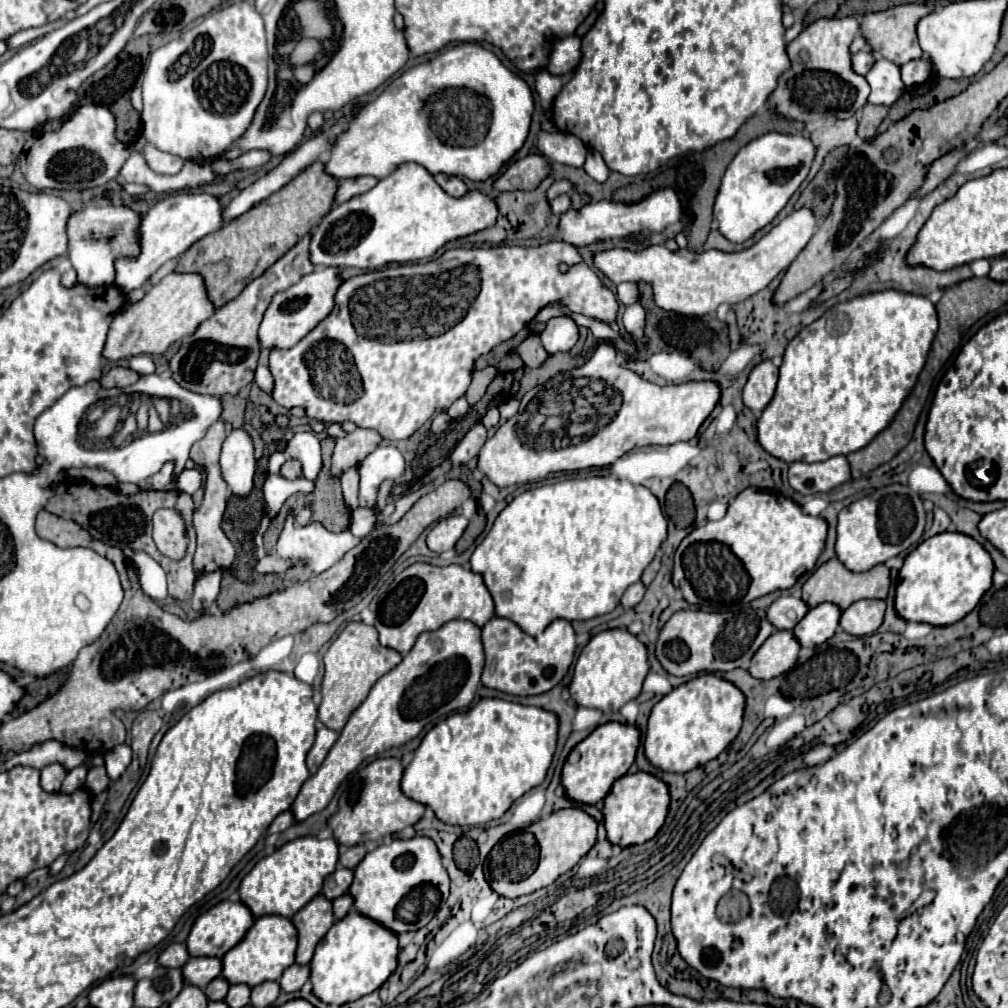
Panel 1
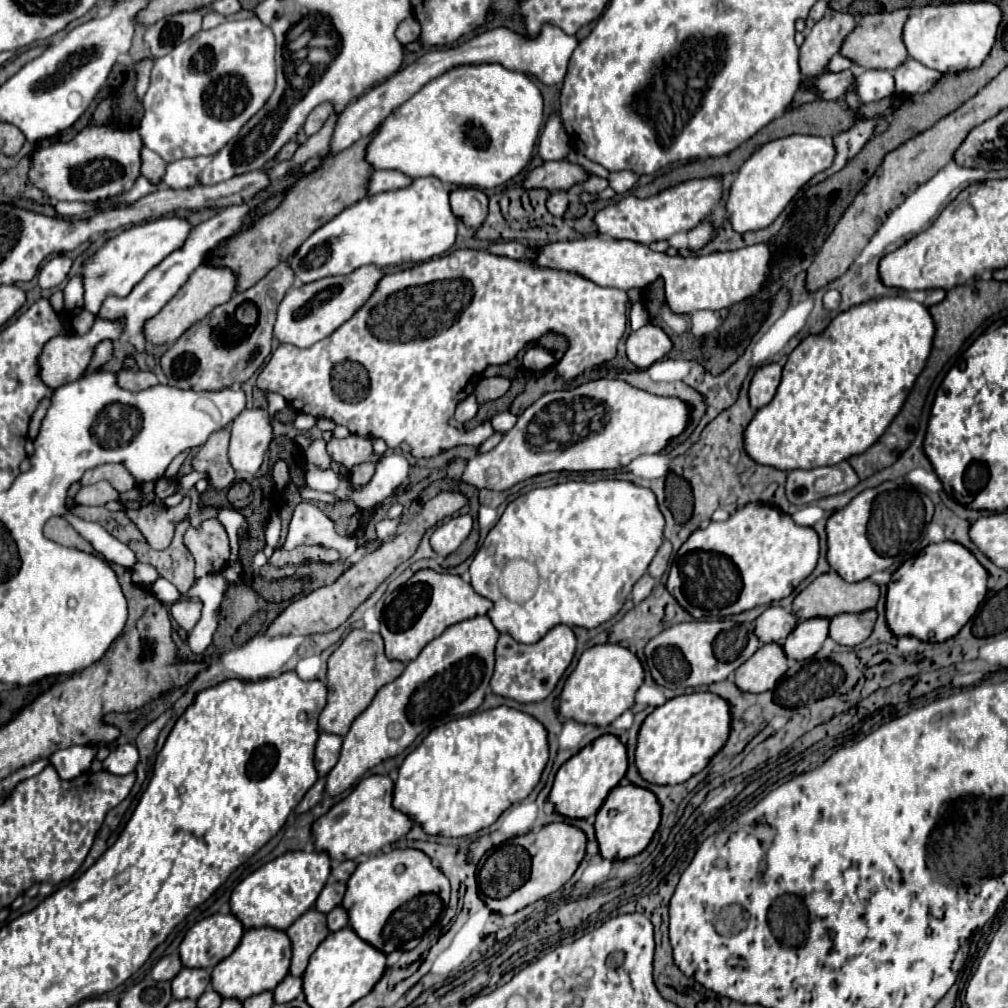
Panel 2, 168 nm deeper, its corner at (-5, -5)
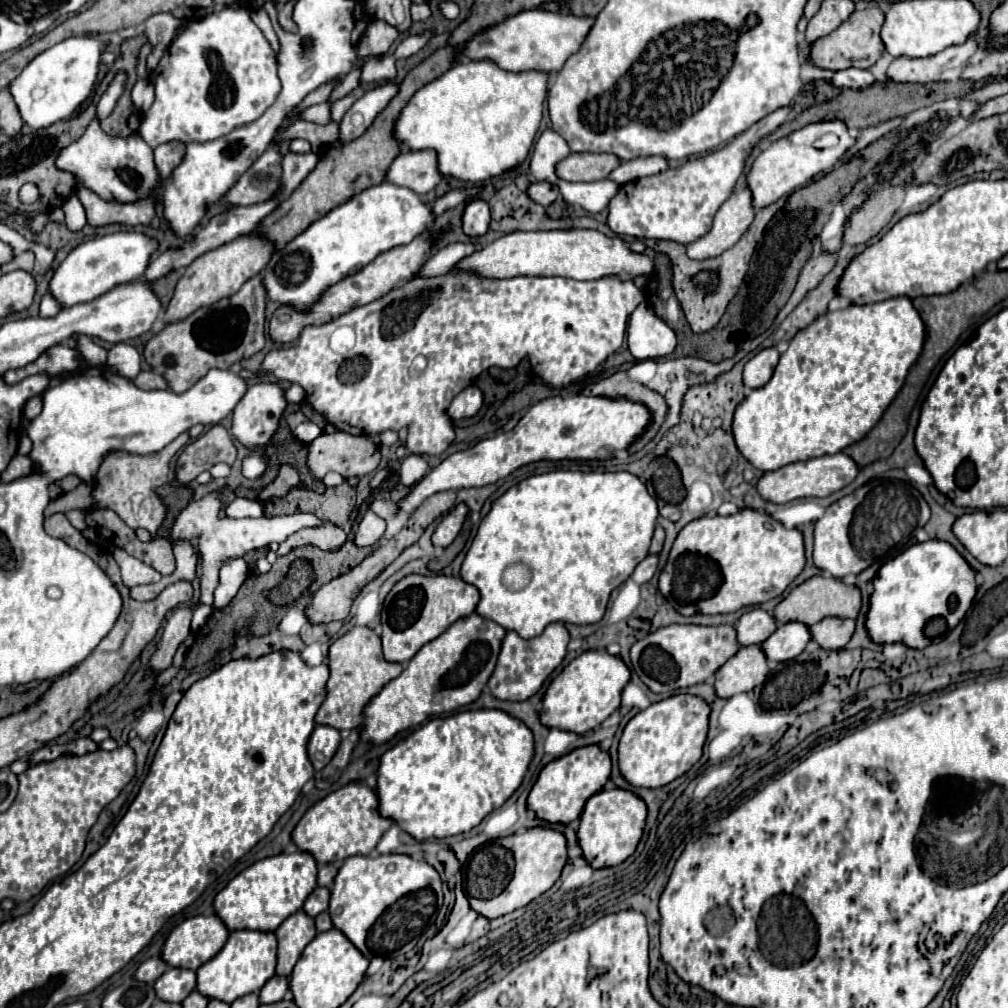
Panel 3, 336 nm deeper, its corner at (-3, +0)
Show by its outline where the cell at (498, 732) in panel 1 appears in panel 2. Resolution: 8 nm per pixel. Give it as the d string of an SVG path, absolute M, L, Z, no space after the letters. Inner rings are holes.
M507 706L477 712L433 728L423 738L423 742L403 760L399 766L399 778L393 788L393 808L421 824L425 834L447 838L469 836L481 828L491 826L511 804L527 798L537 786L547 760L547 730L539 720Z

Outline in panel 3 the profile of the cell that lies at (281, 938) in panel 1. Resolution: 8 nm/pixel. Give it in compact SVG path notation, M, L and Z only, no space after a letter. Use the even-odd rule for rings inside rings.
M231 931L223 949L205 965L197 969L197 991L207 999L233 1003L237 997L257 993L277 967L277 937L271 931Z

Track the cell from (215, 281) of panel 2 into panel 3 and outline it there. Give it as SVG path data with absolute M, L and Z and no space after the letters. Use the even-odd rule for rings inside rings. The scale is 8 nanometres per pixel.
M253 235L237 237L235 241L219 247L219 249L203 253L185 269L183 277L179 279L173 299L163 313L163 323L171 325L173 321L183 321L185 317L189 317L189 313L197 311L199 307L213 305L219 299L233 295L237 289L241 289L241 285L247 279L251 279L263 271L263 267L269 263L271 253L273 253L273 245L269 241L265 241L261 237L253 237Z

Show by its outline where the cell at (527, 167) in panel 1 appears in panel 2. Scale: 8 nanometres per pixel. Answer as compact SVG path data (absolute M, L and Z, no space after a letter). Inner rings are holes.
M559 160L559 162L545 162L543 166L535 168L523 186L545 188L549 192L553 190L567 192L571 186L583 184L587 178L589 178L589 172L583 166L573 164L569 160Z

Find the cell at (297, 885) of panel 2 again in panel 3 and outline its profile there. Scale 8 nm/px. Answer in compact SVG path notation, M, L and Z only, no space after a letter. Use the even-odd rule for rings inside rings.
M281 853L261 859L241 871L215 897L215 911L229 931L259 929L275 931L289 915L299 911L311 891L317 887L317 863L311 853Z

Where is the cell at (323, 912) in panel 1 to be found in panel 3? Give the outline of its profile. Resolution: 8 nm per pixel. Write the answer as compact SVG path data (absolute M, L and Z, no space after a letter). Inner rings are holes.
M303 909L287 917L279 929L275 931L279 941L279 955L277 955L277 975L289 977L297 959L301 957L307 943L311 943L317 935L315 919L309 917Z

